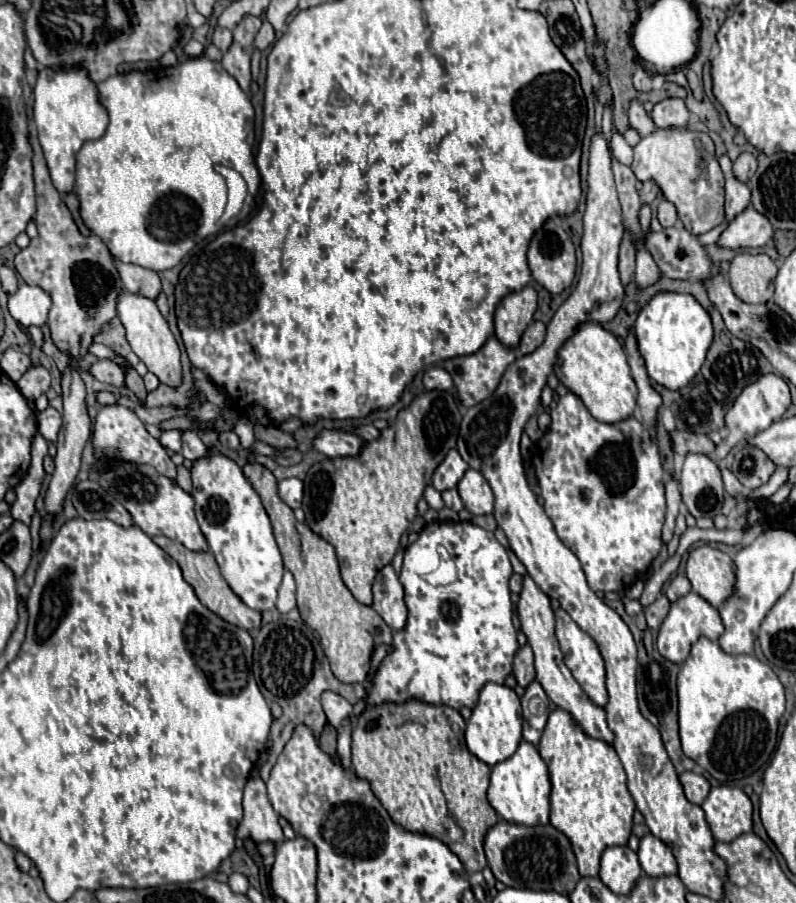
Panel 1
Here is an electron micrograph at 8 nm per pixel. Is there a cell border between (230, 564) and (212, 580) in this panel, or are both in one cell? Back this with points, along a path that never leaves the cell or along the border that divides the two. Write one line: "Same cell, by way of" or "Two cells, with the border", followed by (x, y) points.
Two cells, with the border (209, 550), (215, 556), (221, 570), (221, 575), (223, 575), (229, 587), (235, 592), (235, 595), (247, 607), (256, 609), (264, 614)

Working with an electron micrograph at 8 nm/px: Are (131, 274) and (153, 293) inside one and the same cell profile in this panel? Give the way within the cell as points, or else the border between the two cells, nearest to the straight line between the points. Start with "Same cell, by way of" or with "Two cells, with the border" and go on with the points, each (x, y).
Same cell, by way of (143, 282)

